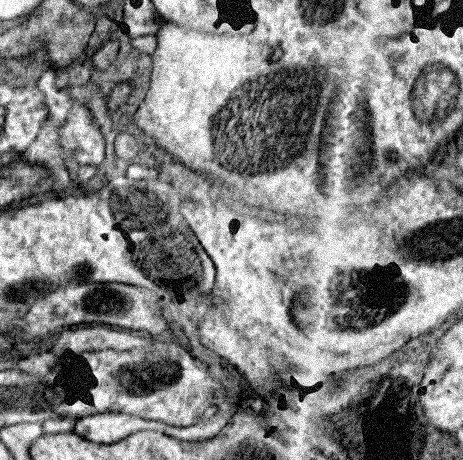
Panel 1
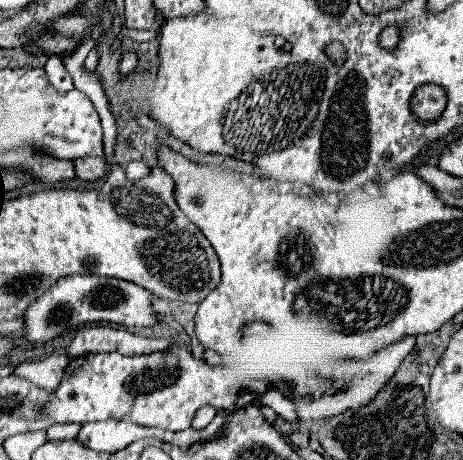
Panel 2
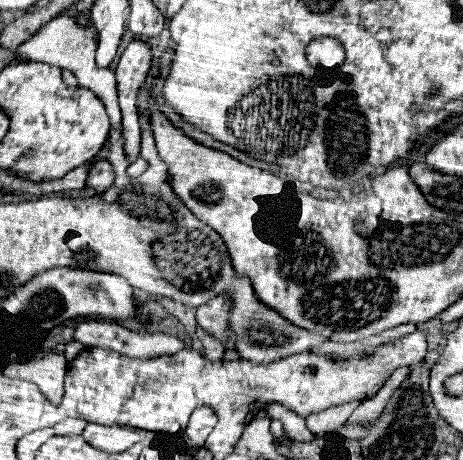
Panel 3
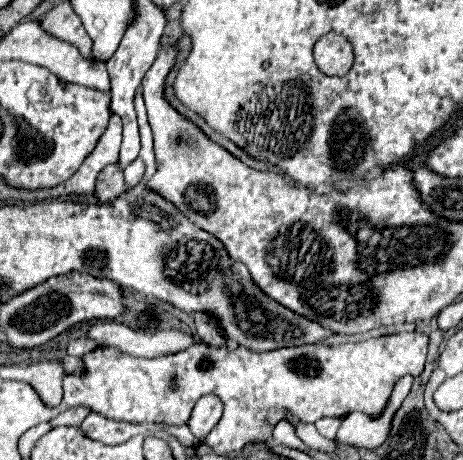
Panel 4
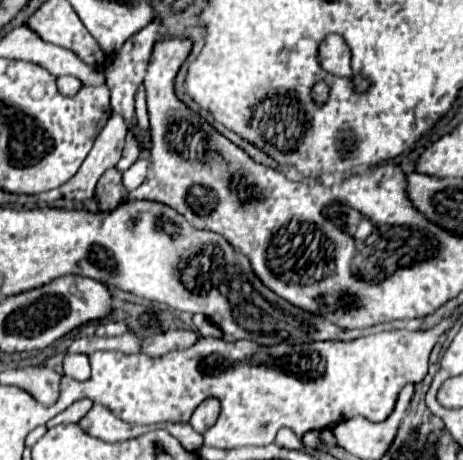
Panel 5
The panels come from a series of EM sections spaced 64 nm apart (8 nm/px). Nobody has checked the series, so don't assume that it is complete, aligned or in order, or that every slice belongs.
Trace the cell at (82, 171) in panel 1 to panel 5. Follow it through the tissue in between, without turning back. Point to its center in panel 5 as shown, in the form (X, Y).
(111, 191)

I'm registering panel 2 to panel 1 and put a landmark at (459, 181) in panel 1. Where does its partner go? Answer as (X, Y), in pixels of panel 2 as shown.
(455, 181)

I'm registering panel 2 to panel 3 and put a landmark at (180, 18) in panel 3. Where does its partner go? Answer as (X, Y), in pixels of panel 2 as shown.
(184, 15)

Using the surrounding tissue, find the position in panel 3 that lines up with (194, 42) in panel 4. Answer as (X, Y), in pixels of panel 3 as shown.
(189, 46)

